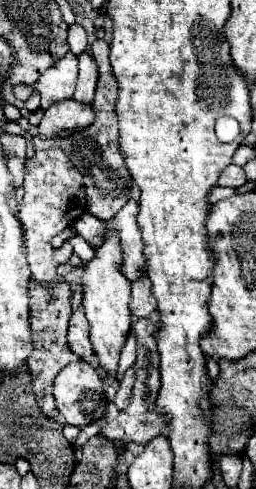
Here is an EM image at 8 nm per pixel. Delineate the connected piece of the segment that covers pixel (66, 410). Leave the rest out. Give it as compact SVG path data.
M74 360L70 362L54 380L54 398L56 398L56 408L64 418L64 424L72 426L86 426L96 422L98 418L104 416L106 412L106 396L102 388L102 378L96 372L92 364L86 360Z

